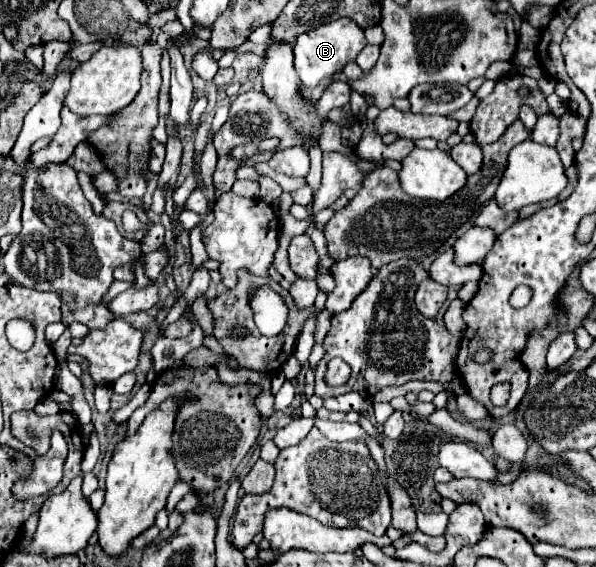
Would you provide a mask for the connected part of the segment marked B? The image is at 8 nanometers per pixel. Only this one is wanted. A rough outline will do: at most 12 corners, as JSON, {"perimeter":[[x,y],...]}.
{"perimeter":[[336,19],[294,43],[306,87],[332,77],[364,49],[364,29]]}

